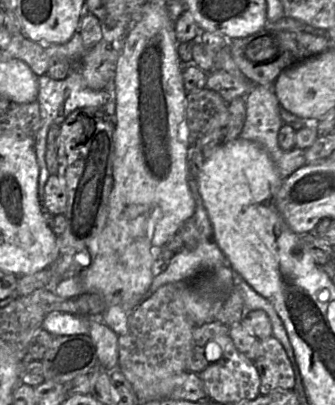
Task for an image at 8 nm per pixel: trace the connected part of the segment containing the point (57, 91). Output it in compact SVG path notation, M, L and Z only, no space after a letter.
M70 72L68 76L62 80L54 80L47 74L43 74L38 77L37 101L41 111L41 128L37 133L33 147L40 169L38 179L38 197L42 202L42 206L45 185L50 176L45 160L47 135L50 126L54 124L61 125L67 116L76 109L87 107L103 107L106 104L108 98L109 92L107 90L93 90L89 88L79 73Z

